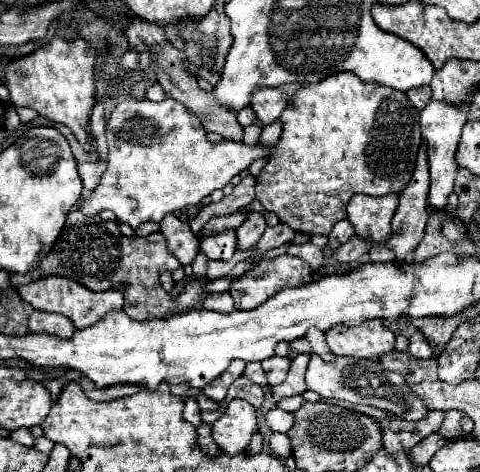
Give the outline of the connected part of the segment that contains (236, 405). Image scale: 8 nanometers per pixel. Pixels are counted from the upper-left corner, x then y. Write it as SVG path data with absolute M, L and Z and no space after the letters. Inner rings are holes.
M237 398L229 402L225 414L213 424L213 440L225 454L235 456L249 446L257 430L259 424L255 408L249 402Z

